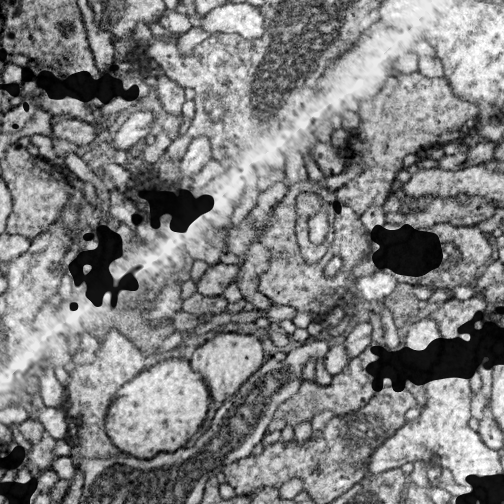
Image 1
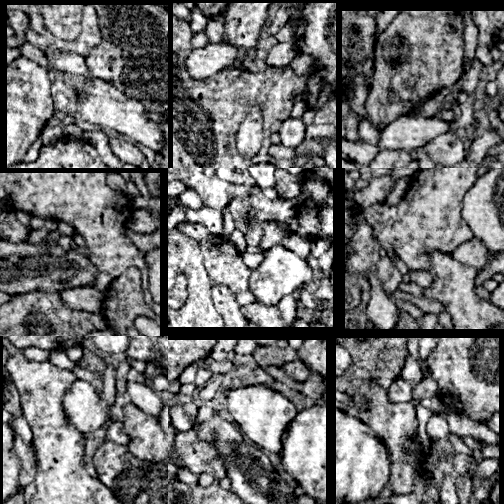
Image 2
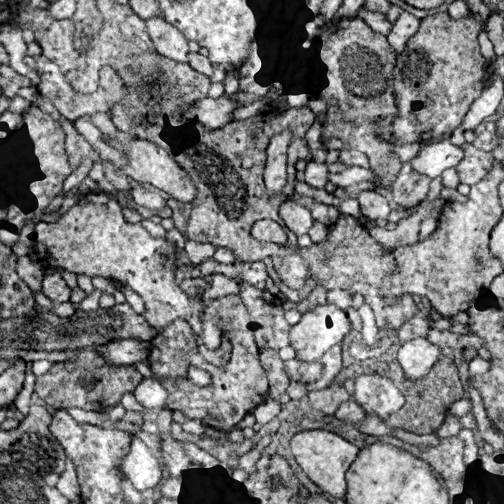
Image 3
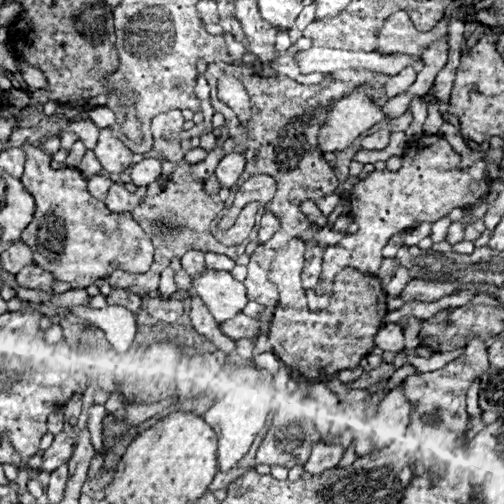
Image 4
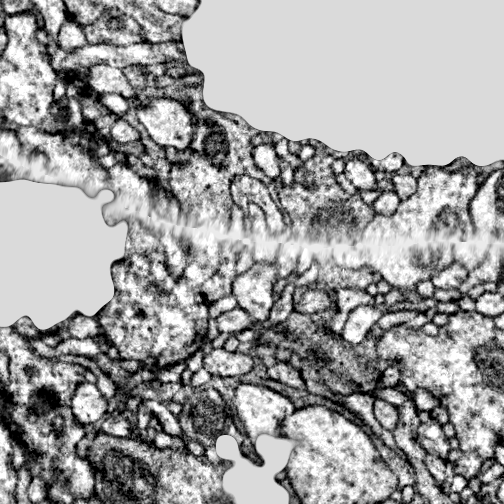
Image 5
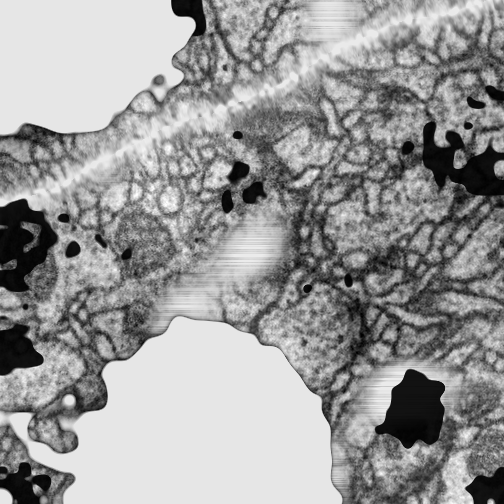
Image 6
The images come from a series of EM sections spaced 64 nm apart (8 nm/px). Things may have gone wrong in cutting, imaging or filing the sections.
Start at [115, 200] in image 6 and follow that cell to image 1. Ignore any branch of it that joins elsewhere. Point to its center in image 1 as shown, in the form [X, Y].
[138, 127]

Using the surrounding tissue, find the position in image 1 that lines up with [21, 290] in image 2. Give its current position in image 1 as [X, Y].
[455, 224]

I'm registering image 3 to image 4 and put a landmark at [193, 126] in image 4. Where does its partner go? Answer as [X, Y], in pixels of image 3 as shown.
[328, 169]

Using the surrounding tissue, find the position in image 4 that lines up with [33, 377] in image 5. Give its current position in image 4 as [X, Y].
[444, 392]

